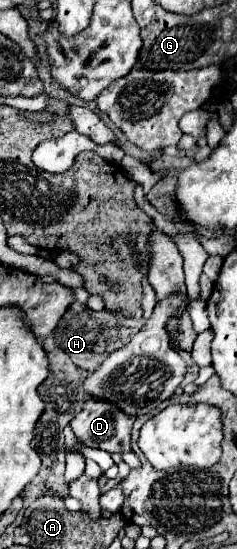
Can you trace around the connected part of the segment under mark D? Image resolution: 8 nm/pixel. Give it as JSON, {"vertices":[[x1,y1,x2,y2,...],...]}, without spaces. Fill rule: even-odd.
{"vertices":[[87,400,83,410,71,420,77,442,89,448,101,448,109,454,131,452,131,426,135,418,121,416,111,404]]}

